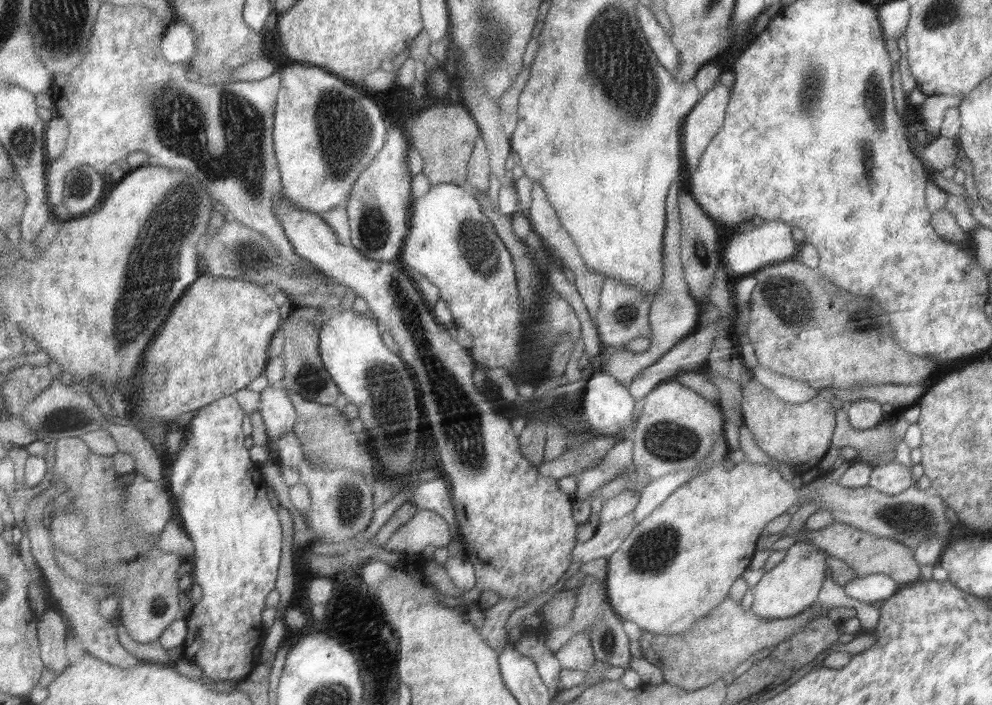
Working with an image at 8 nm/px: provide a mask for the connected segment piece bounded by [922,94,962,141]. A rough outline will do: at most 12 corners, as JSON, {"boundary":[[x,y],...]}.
{"boundary":[[928,95],[922,104],[923,126],[933,141],[947,109],[962,95]]}

